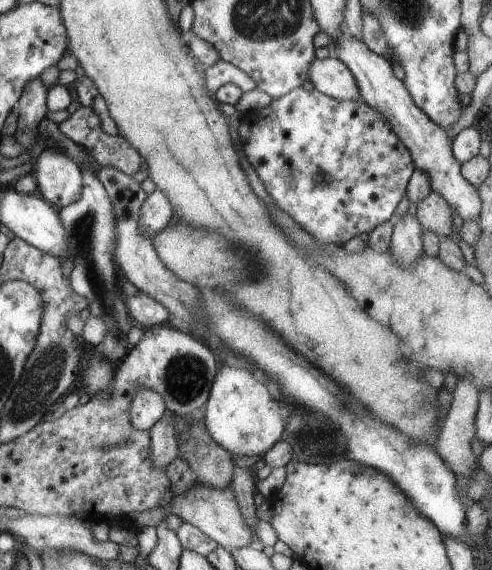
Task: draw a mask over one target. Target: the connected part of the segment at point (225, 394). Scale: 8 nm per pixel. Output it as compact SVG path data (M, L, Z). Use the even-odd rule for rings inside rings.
M220 364L204 406L207 433L231 455L263 457L283 437L286 426L283 403L270 386L243 368Z

